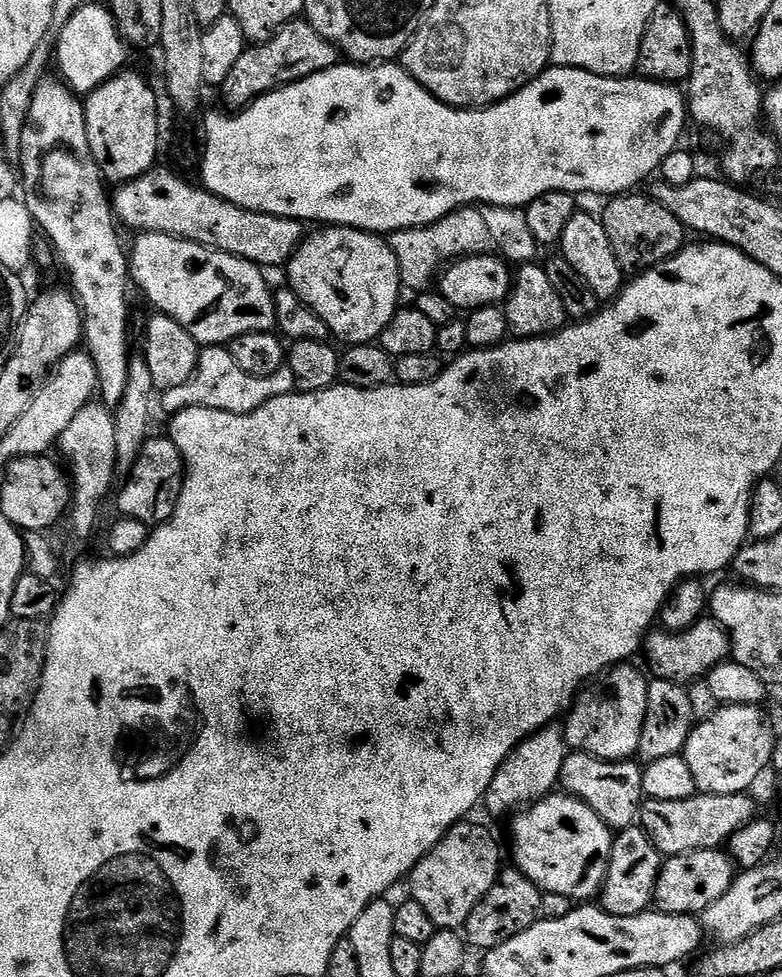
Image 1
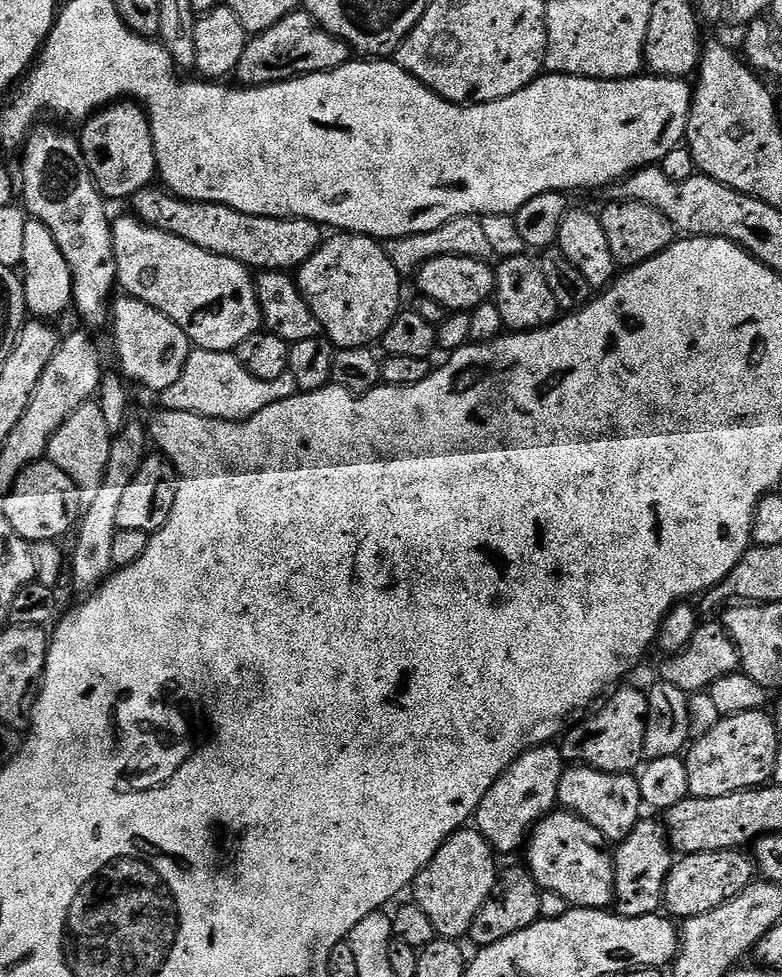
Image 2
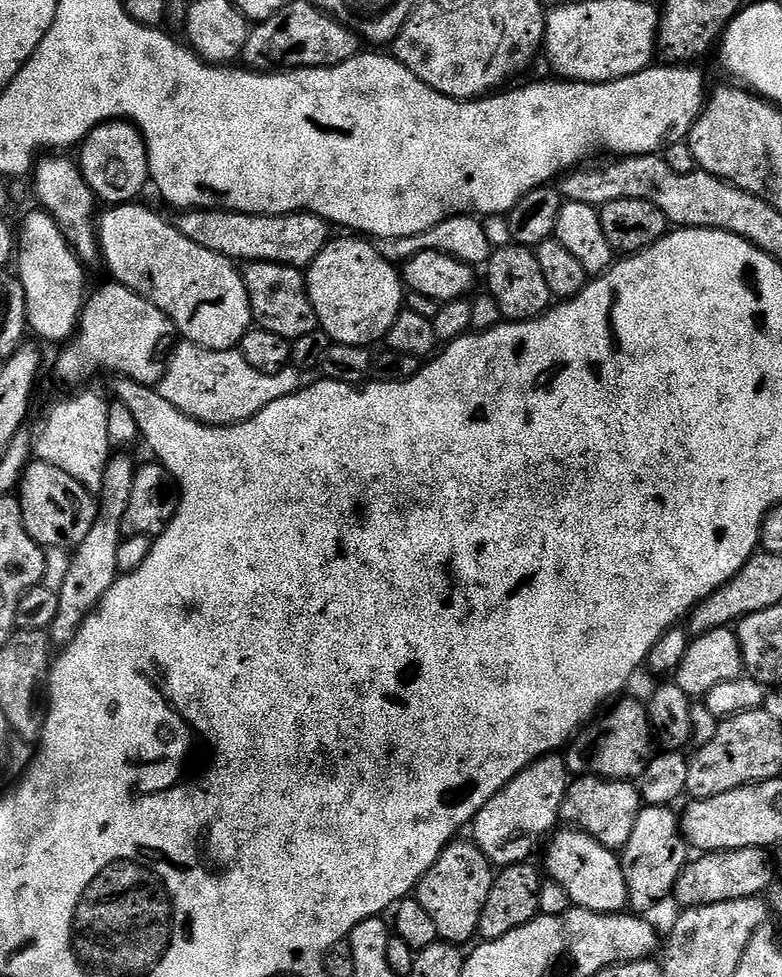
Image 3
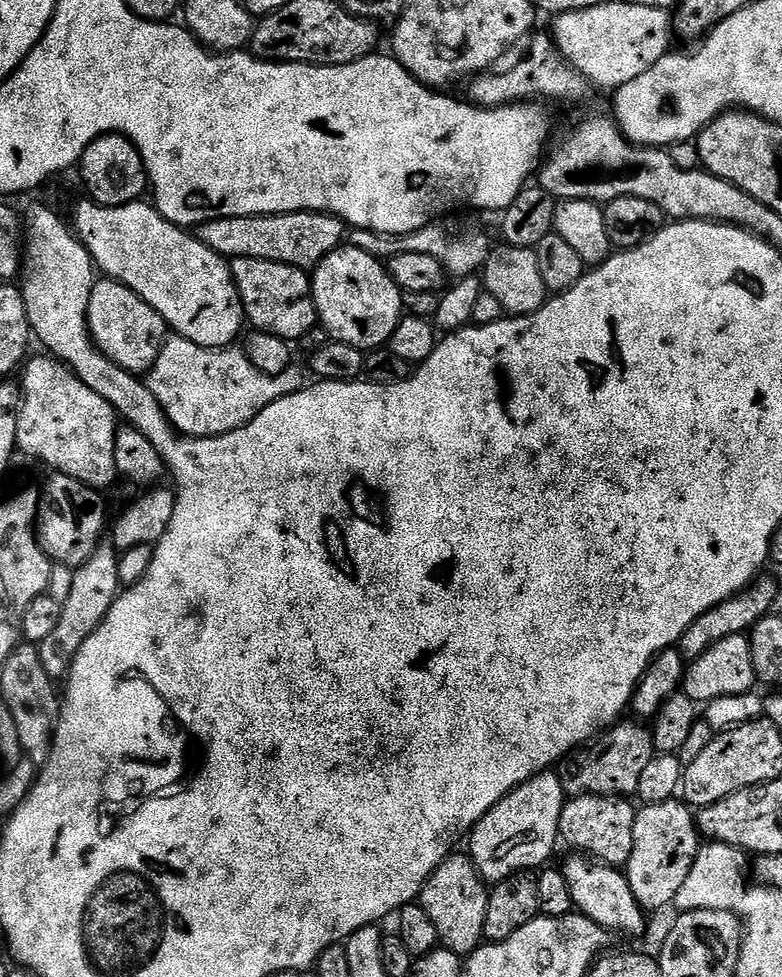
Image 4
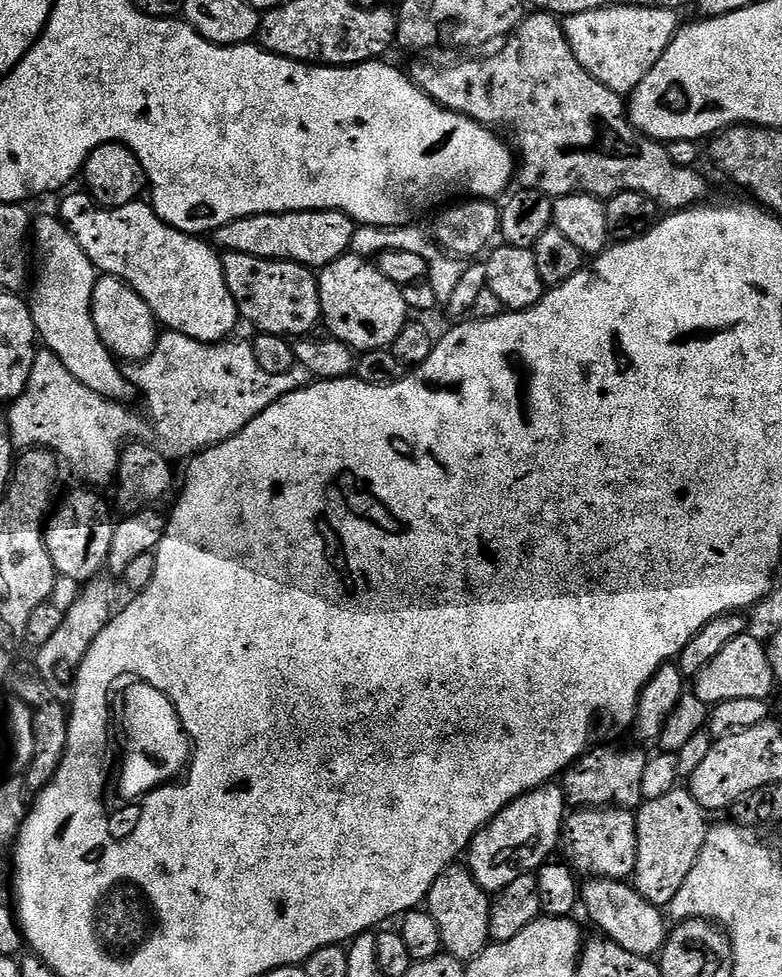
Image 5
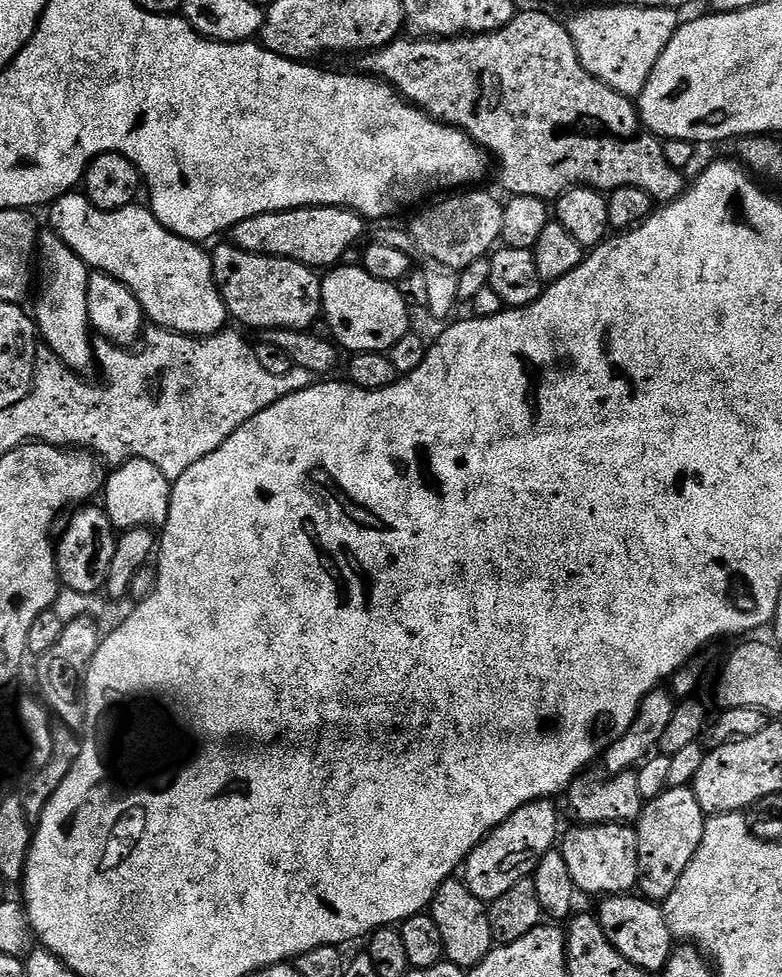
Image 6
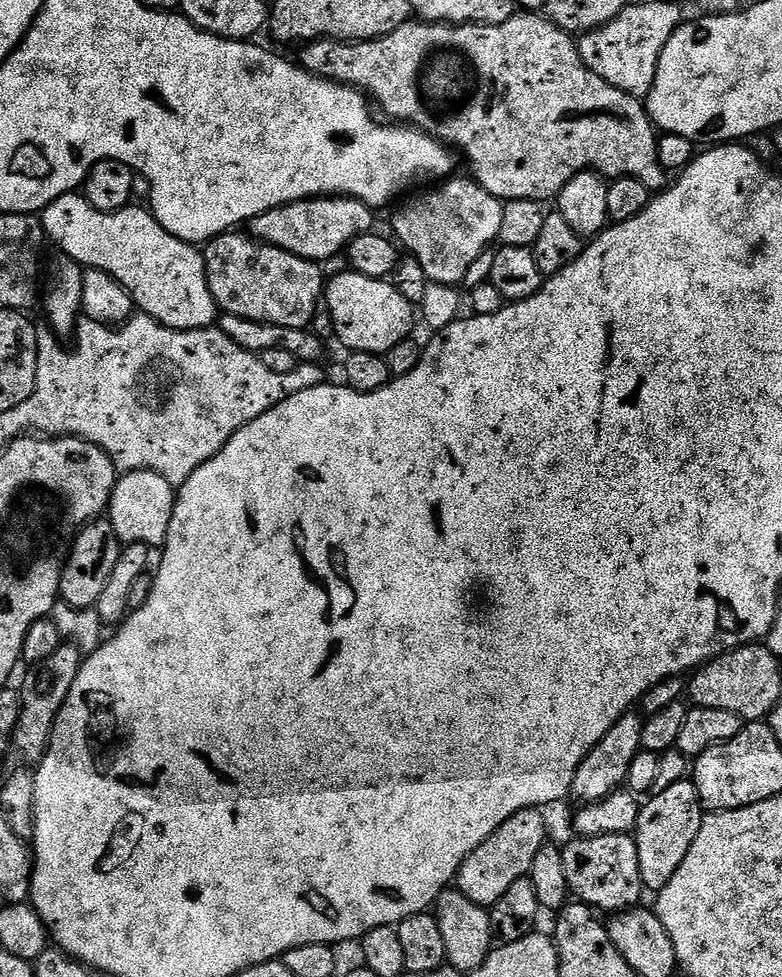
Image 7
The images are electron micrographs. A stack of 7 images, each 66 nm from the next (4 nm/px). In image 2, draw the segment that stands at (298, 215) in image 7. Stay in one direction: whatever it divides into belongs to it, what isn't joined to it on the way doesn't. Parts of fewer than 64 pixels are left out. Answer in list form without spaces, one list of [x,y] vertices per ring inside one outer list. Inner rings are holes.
[[[160,186],[143,188],[131,197],[131,204],[131,211],[149,228],[174,234],[207,252],[234,258],[249,270],[299,269],[322,243],[321,225],[313,220],[242,214],[230,206],[183,200]]]

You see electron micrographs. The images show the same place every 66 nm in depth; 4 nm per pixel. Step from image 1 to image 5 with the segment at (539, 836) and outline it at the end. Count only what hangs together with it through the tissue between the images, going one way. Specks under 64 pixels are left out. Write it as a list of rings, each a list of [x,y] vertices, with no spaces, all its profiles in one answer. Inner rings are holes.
[[[588,878],[583,881],[580,899],[582,908],[588,911],[589,918],[604,931],[601,933],[618,946],[622,946],[622,950],[652,958],[663,948],[669,934],[669,929],[664,928],[665,913],[638,895],[631,883]]]

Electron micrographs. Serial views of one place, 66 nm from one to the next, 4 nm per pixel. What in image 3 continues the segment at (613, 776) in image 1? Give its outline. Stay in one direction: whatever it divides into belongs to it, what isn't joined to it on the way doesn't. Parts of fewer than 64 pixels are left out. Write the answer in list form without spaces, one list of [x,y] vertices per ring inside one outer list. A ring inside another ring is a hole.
[[[578,776],[562,798],[560,820],[578,832],[593,836],[602,846],[622,850],[630,842],[634,822],[642,807],[639,787],[631,780],[603,780],[601,776]]]

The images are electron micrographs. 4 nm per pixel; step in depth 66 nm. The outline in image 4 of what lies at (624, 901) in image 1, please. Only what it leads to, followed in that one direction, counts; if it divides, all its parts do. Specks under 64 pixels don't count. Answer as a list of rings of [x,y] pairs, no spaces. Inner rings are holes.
[[[673,798],[661,804],[644,804],[634,818],[634,850],[630,850],[630,858],[626,865],[626,875],[630,882],[630,890],[634,890],[634,898],[638,900],[645,913],[652,914],[659,908],[673,903],[686,882],[686,874],[690,874],[696,854],[702,847],[698,835],[696,817],[693,809],[685,804],[683,799]]]

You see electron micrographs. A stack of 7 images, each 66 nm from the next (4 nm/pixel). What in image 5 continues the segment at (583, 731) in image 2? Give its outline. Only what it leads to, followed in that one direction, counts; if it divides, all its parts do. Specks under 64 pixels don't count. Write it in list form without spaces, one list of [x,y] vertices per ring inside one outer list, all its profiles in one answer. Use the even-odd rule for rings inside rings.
[[[593,746],[579,756],[562,774],[564,799],[573,809],[626,808],[635,810],[644,803],[642,774],[649,762],[636,748]]]

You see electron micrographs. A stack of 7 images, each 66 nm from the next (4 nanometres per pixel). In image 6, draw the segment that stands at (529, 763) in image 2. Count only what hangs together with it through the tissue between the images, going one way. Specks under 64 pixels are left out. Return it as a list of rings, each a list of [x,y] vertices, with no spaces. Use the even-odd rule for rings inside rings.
[[[551,799],[532,800],[523,804],[521,808],[511,812],[498,827],[492,829],[468,855],[462,865],[462,879],[474,898],[485,902],[502,898],[502,894],[506,894],[506,890],[510,890],[514,882],[529,879],[538,862],[546,853],[553,851],[561,828],[560,816],[552,804],[555,803]]]

